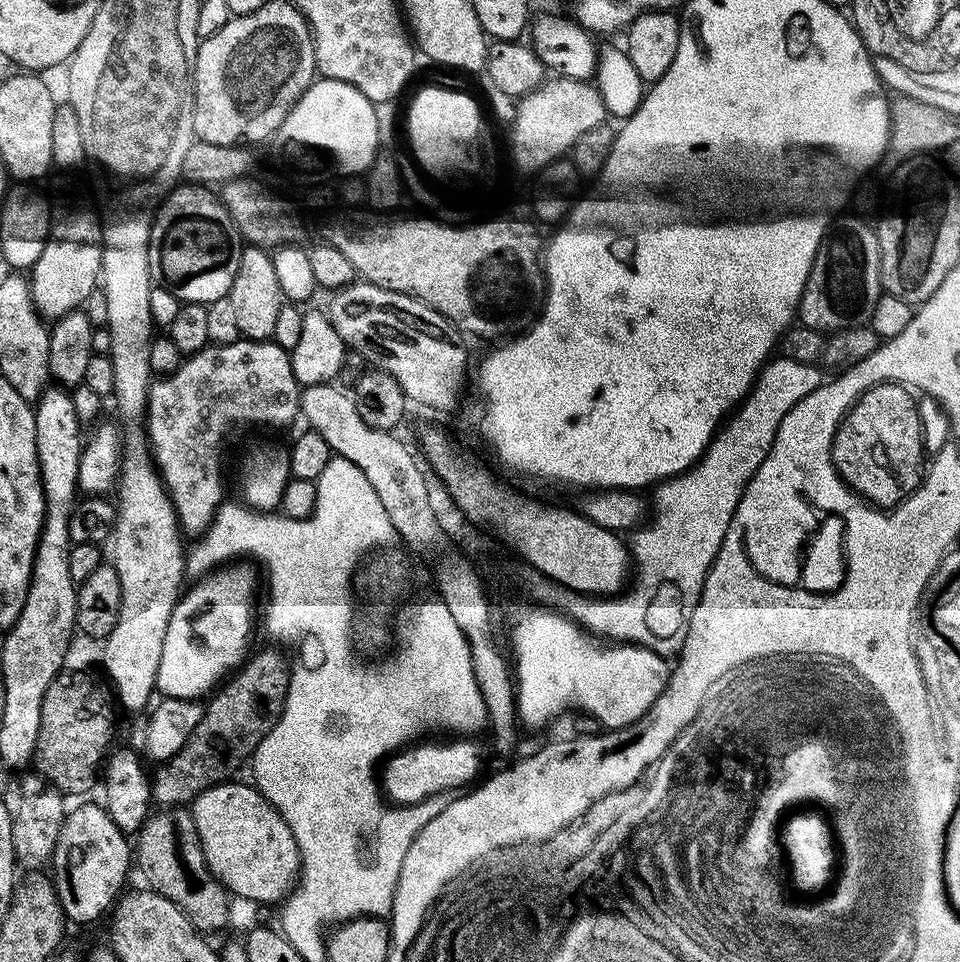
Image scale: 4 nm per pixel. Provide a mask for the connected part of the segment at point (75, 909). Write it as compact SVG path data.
M80 804L65 815L54 855L55 862L68 867L72 896L61 895L60 904L65 917L76 924L92 924L104 911L108 912L125 891L128 871L134 868L134 848L129 837L114 822L107 808L96 804Z

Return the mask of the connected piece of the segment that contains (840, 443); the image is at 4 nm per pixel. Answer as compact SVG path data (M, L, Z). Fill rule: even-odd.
M899 383L876 384L863 392L837 426L831 447L837 474L860 499L877 510L897 508L916 491L918 484L912 479L924 458L920 405L917 397Z

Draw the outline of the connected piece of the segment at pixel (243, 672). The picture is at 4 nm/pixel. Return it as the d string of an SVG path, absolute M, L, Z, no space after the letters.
M260 652L256 657L253 655L227 683L217 687L207 701L209 704L203 705L202 718L198 726L194 726L184 749L154 772L153 801L160 806L188 806L206 789L231 781L237 775L235 772L251 761L262 738L266 738L278 722L287 700L292 667L280 656Z

